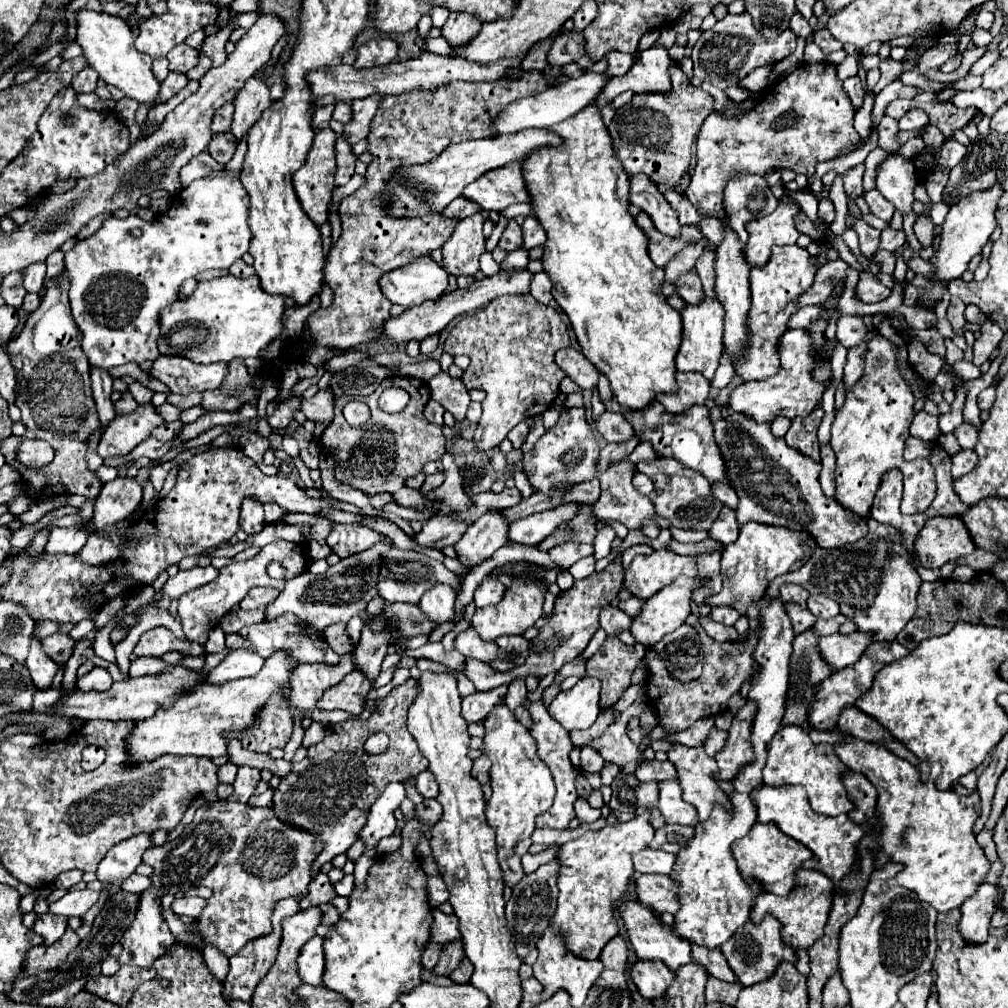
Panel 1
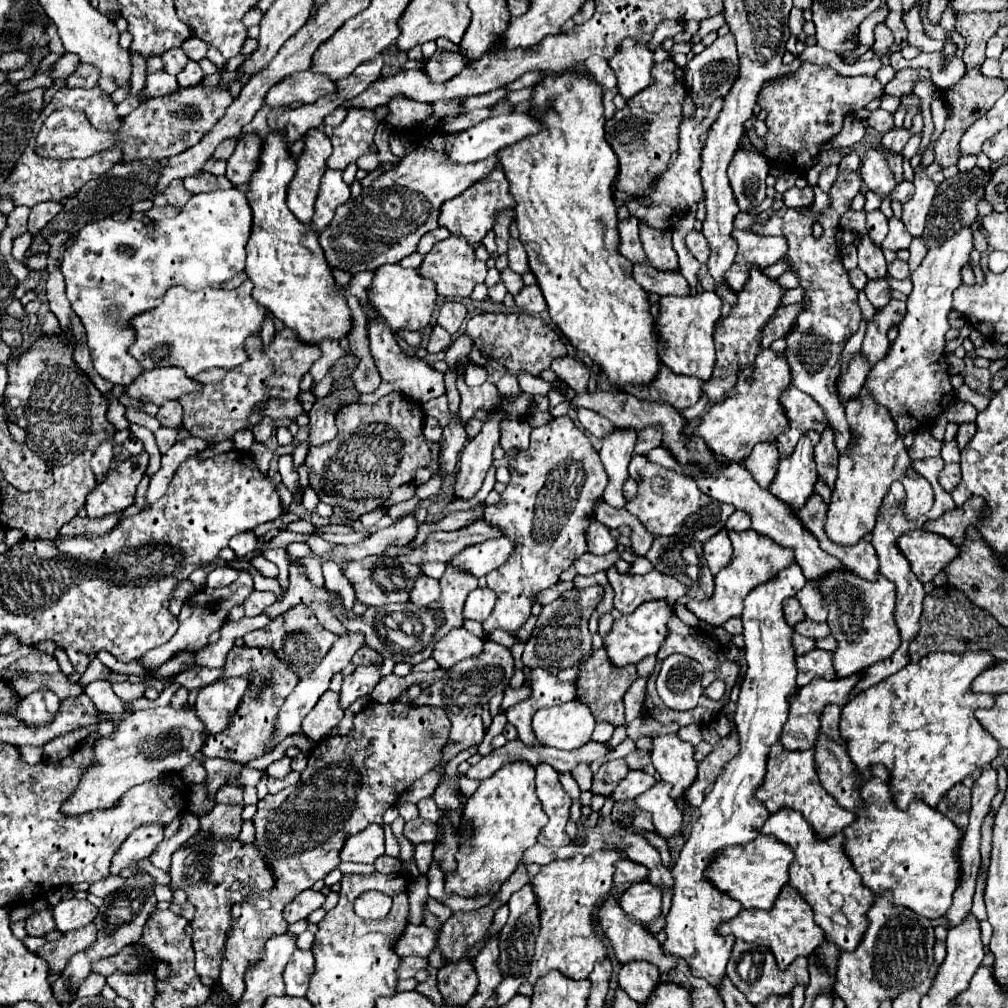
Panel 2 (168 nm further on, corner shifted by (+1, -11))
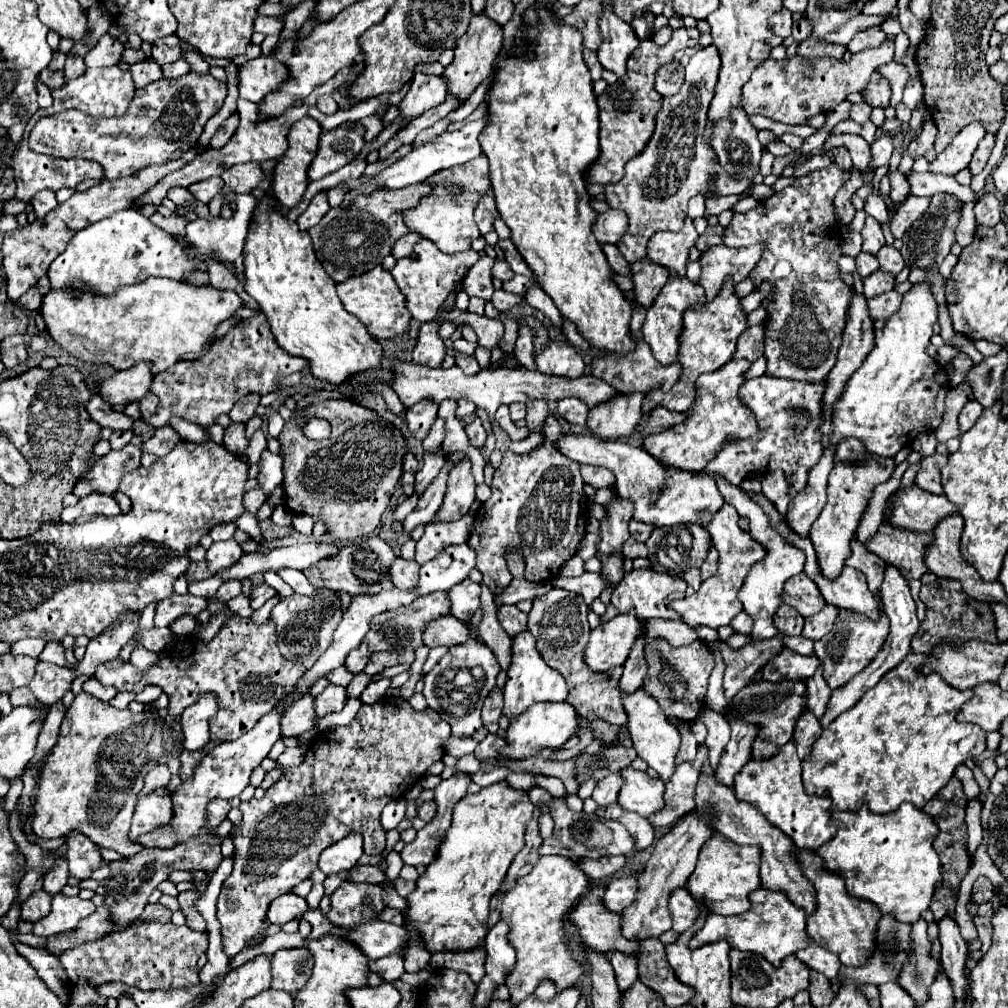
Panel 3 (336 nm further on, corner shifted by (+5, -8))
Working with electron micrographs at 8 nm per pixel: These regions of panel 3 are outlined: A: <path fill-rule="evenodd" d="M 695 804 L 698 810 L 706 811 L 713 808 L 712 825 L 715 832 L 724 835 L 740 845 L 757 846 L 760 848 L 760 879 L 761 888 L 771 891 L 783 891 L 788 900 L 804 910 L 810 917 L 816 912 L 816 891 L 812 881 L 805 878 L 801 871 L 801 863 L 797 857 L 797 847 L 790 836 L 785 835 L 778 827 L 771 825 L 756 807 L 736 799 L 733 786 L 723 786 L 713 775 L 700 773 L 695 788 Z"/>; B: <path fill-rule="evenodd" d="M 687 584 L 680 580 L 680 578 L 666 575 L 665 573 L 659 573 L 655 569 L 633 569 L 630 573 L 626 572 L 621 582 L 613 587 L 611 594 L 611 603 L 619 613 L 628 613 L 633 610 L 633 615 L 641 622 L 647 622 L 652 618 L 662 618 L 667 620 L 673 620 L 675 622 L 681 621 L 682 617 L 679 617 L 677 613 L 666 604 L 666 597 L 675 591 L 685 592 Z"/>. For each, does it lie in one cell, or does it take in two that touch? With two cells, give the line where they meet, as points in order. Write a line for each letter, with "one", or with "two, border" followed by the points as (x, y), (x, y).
A: one
B: one

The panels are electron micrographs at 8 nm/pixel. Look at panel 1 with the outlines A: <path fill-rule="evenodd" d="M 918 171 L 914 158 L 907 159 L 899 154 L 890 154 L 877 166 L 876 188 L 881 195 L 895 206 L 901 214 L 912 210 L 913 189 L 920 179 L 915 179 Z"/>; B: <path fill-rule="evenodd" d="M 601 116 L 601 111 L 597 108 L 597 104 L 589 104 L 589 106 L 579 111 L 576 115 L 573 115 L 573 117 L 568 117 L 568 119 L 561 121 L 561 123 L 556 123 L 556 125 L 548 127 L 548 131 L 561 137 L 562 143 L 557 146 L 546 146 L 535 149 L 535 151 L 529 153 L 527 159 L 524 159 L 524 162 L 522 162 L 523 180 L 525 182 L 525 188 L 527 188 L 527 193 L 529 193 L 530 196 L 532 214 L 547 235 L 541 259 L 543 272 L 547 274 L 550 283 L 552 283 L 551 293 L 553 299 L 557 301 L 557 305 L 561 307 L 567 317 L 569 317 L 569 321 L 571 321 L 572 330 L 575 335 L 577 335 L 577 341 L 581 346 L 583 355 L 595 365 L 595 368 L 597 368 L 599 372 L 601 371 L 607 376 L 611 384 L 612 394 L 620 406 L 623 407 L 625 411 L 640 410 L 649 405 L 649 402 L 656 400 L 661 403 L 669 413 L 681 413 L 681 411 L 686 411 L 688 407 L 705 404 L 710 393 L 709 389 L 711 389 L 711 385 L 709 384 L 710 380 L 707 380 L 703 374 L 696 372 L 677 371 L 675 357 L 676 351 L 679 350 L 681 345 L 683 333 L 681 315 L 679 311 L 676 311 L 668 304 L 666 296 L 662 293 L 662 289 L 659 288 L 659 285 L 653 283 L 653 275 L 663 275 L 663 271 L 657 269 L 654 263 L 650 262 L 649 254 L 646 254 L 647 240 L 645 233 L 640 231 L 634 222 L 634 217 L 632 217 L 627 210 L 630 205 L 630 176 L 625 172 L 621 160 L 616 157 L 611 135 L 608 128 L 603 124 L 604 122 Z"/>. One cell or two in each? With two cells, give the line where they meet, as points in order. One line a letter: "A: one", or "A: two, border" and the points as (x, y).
A: one
B: two, border (677, 371), (674, 377), (676, 388), (673, 391), (660, 392), (655, 397), (656, 399)

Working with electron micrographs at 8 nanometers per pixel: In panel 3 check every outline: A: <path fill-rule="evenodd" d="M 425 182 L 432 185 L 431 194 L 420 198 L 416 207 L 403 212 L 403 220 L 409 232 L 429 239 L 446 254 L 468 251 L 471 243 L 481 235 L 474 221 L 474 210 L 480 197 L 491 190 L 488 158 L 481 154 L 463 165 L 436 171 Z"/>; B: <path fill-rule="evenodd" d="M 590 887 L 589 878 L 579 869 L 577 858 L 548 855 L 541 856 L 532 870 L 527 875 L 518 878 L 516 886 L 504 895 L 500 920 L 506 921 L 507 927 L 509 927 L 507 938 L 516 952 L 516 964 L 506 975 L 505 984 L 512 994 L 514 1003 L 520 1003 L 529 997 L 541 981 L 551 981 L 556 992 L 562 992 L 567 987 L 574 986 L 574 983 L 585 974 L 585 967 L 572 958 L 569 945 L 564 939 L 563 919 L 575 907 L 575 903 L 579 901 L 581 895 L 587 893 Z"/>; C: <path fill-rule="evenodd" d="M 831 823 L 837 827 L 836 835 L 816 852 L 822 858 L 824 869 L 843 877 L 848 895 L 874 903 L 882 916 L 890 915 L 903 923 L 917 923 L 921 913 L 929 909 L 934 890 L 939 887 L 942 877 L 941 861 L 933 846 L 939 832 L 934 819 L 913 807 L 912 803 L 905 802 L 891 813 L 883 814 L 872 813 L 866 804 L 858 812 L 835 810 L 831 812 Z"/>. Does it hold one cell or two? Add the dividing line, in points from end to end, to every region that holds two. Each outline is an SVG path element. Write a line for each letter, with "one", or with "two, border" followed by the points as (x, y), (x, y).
A: one
B: one
C: one

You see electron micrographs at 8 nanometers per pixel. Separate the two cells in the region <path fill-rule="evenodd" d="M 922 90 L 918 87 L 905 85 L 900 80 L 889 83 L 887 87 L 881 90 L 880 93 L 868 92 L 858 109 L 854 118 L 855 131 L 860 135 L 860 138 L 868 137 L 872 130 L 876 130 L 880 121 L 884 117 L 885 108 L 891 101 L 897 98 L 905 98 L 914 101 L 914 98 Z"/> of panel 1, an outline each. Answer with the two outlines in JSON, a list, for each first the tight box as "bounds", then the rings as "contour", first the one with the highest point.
[{"bounds":[871,80,922,130],"contour":[[[900,80],[889,83],[887,87],[885,86],[874,99],[874,112],[872,112],[871,117],[872,130],[876,130],[878,127],[880,121],[884,117],[885,108],[889,105],[889,103],[891,103],[891,101],[894,101],[897,98],[905,98],[914,101],[916,95],[918,95],[921,91],[922,90],[918,87],[905,85]]]},{"bounds":[854,92,874,138],"contour":[[[868,92],[865,94],[865,98],[861,105],[861,108],[858,109],[854,118],[854,128],[855,131],[860,135],[860,138],[868,137],[872,133],[871,127],[871,117],[872,112],[874,112],[874,93]]]}]

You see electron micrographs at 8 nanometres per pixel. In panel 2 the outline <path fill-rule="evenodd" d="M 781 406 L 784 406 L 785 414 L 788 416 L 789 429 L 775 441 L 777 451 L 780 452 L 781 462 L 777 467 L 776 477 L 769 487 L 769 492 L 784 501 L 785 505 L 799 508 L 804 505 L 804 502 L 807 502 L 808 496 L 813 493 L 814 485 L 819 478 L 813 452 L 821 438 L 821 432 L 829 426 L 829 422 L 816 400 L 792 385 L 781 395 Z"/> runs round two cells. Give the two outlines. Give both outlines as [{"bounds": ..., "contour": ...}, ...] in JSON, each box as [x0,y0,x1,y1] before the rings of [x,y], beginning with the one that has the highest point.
[{"bounds":[775,385,829,459],"contour":[[[792,385],[781,395],[781,406],[784,406],[785,414],[788,416],[789,429],[776,438],[775,444],[780,452],[780,459],[784,459],[793,453],[802,434],[809,430],[821,433],[829,426],[829,422],[816,400]]]},{"bounds":[769,430,821,508],"contour":[[[817,430],[802,434],[788,457],[781,459],[769,492],[791,508],[799,508],[813,493],[819,474],[814,447],[821,438]]]}]

